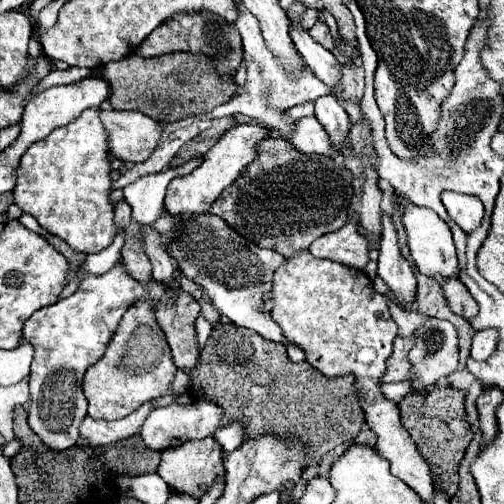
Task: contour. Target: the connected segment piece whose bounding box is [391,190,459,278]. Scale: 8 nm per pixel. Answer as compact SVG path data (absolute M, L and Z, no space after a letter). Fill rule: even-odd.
M397 190L391 192L393 202L401 210L401 222L407 232L407 246L411 252L411 258L415 260L415 266L419 268L421 274L433 276L433 278L455 278L459 272L457 266L457 256L455 256L455 244L453 244L453 234L449 226L429 208L421 208L411 204L405 196L401 196Z

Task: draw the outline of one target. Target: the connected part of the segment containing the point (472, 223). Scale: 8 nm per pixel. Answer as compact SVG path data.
M443 192L441 196L451 220L465 232L473 232L483 218L483 204L477 196L471 194L457 194L457 192Z

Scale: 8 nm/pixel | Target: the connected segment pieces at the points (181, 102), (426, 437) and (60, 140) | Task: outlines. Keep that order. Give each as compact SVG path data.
M187 52L163 54L163 56L155 56L155 58L141 58L137 54L129 54L127 58L123 58L119 62L105 64L101 78L105 82L109 82L109 102L115 110L139 110L139 112L151 116L153 120L157 120L161 124L171 124L171 122L183 120L187 116L207 114L215 106L231 100L231 96L235 94L233 80L231 78L219 78L213 62L207 56L187 54Z
M431 388L427 396L419 394L407 394L403 402L399 404L401 410L401 422L409 436L413 438L415 446L419 448L421 456L427 460L431 468L431 476L435 482L435 488L443 492L447 498L453 498L459 484L457 468L465 456L465 448L469 446L473 432L467 424L465 410L463 410L465 394L455 388Z
M85 110L67 126L55 128L45 140L35 142L21 156L15 184L15 204L37 218L51 234L63 238L77 252L93 254L107 248L117 228L109 202L109 146L97 110Z

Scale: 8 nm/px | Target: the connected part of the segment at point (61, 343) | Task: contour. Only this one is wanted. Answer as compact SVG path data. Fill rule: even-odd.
M119 260L105 274L83 274L79 288L73 296L59 300L53 306L37 310L23 328L21 342L31 342L35 348L31 362L31 410L29 426L51 450L67 450L79 440L79 424L87 416L87 400L83 396L83 374L93 366L107 348L121 316L137 300L149 296L151 300L161 300L165 288L159 284L141 286L129 272L125 272L123 262Z

